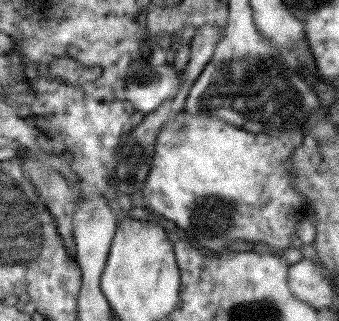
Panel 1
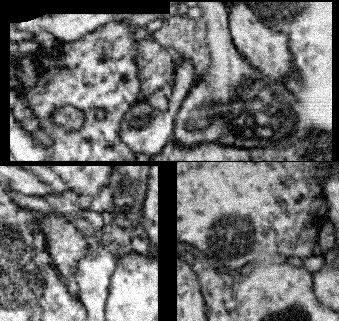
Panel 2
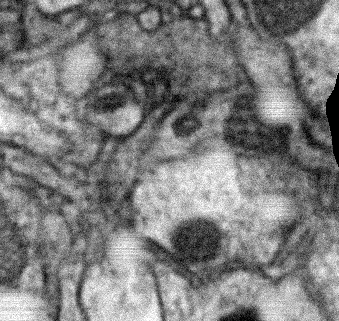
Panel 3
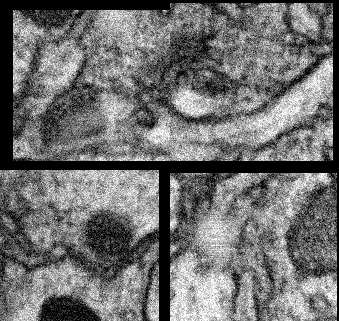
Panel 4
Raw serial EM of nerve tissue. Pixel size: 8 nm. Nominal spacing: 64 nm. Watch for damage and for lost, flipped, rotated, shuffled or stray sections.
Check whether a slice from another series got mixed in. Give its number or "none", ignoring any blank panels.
none

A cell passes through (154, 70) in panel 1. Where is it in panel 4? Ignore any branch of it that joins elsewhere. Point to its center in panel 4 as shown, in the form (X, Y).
(200, 94)

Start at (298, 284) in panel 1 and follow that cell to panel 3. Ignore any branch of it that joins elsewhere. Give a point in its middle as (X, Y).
(297, 304)

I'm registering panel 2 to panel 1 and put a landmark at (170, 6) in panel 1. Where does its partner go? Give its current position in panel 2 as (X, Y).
(165, 43)

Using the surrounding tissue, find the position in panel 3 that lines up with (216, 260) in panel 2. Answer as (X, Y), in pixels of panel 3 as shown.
(176, 261)

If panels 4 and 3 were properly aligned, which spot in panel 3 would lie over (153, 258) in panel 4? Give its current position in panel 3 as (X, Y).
(153, 269)

